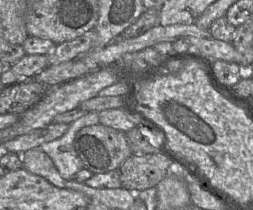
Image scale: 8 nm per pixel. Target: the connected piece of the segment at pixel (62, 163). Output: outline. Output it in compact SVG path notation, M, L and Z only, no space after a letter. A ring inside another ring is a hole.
M88 112L85 116L72 122L67 132L60 138L43 143L39 148L53 161L60 176L65 180L73 180L74 175L84 168L83 162L78 156L74 140L77 132L83 127L99 123L98 112Z

